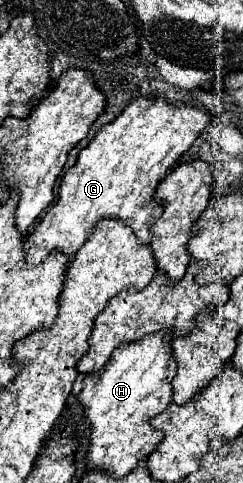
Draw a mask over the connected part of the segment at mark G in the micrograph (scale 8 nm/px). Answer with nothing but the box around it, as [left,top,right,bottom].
[24,96,212,264]

